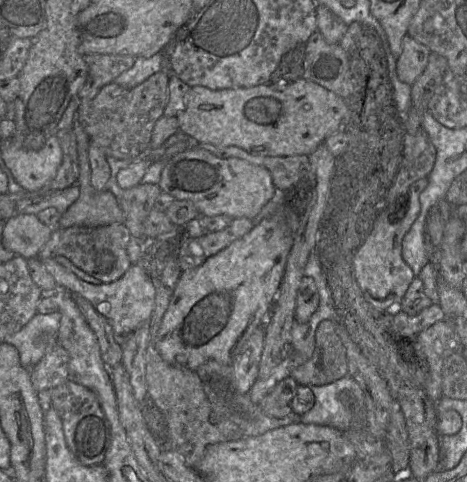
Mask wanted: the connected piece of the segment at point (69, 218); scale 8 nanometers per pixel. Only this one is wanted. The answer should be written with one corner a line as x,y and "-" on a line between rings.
75,116
72,130
75,133
77,141
79,178
77,185
80,190
79,198
71,204
65,213
62,214
59,221
59,227
69,228
73,226
82,227
99,227
106,226
113,223
123,223
124,213
122,207
116,197
108,190
96,191
91,184
91,168
88,158
88,149
90,145
90,138
86,134
77,116

